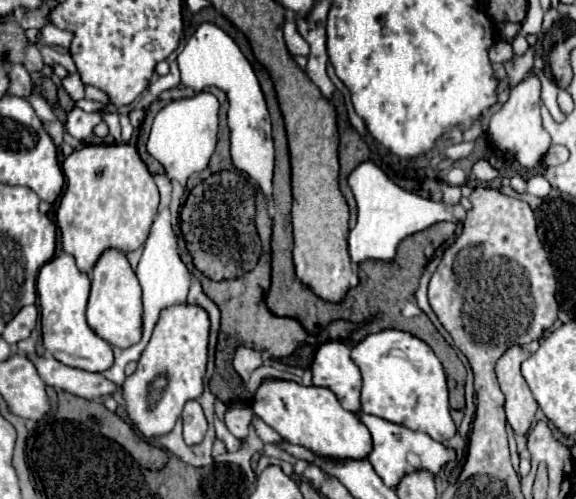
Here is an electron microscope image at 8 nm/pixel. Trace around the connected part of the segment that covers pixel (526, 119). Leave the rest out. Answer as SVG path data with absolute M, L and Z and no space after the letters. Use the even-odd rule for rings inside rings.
M530 70L528 76L516 88L512 88L508 102L492 114L488 124L488 138L490 144L502 150L506 158L514 158L526 168L534 168L542 162L546 150L550 148L550 136L544 130L540 118L540 80L534 70Z

